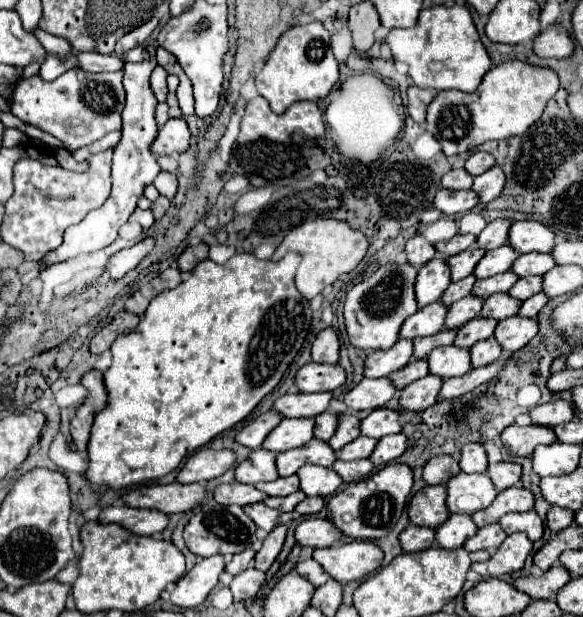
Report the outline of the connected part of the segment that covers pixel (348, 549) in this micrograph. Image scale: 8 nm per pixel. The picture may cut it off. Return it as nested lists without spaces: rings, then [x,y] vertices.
[[[352,541],[326,549],[314,549],[314,559],[332,579],[348,583],[380,569],[384,553],[372,541]]]

